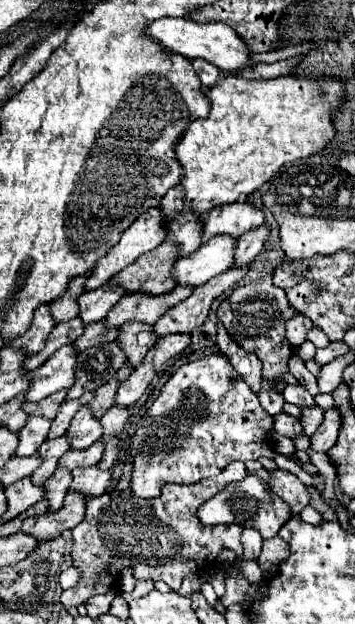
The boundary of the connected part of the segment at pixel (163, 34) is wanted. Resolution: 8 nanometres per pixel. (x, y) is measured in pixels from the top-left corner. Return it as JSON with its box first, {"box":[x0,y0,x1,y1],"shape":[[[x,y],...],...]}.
{"box":[147,18,249,72],"shape":[[[159,18],[147,26],[147,36],[153,38],[157,44],[161,44],[165,50],[181,54],[185,58],[203,58],[211,64],[215,64],[223,72],[237,72],[245,66],[249,66],[249,50],[237,36],[233,28],[227,24],[199,24],[189,18]]]}

